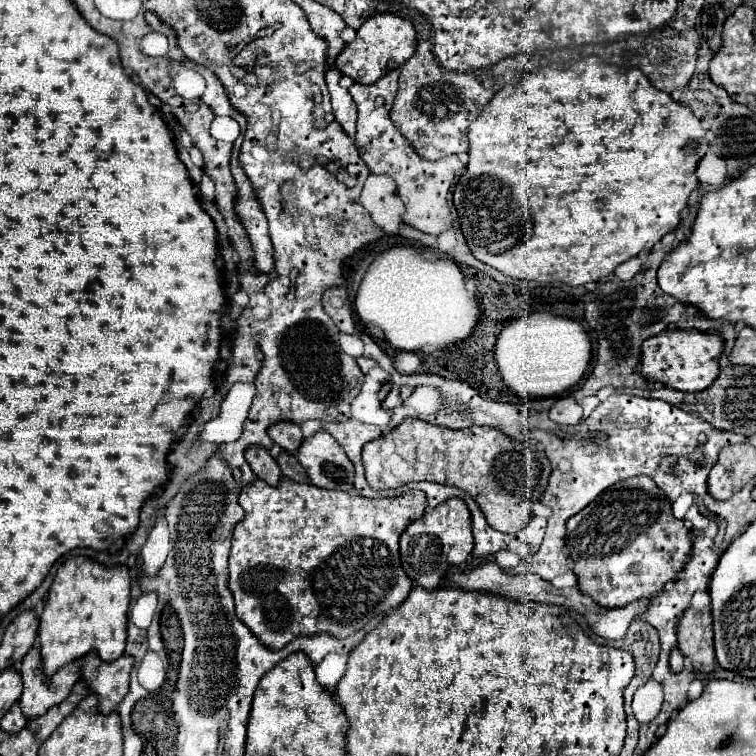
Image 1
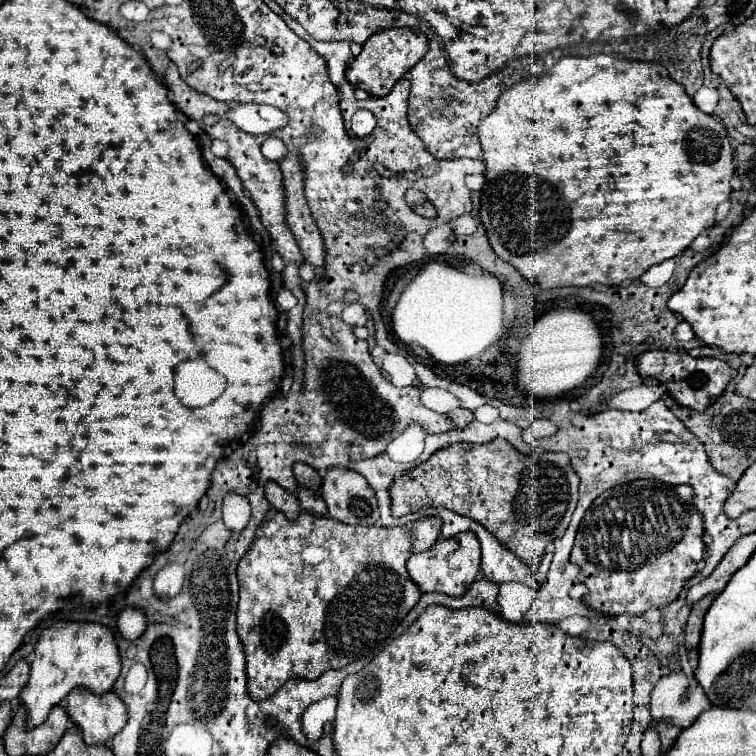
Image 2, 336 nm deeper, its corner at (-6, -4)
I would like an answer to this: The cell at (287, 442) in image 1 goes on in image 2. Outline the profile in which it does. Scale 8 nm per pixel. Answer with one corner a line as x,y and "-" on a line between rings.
298,462
298,464
294,466
294,476
296,476
298,484
304,486
304,488
320,490
320,486
322,486
320,474
318,474
314,468
310,468
308,464
300,464
300,462

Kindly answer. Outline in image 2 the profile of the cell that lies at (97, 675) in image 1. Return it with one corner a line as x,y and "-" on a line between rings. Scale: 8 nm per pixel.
74,688
68,694
66,712
70,720
82,728
88,746
106,744
124,728
128,718
124,702
114,692
98,696
86,688

